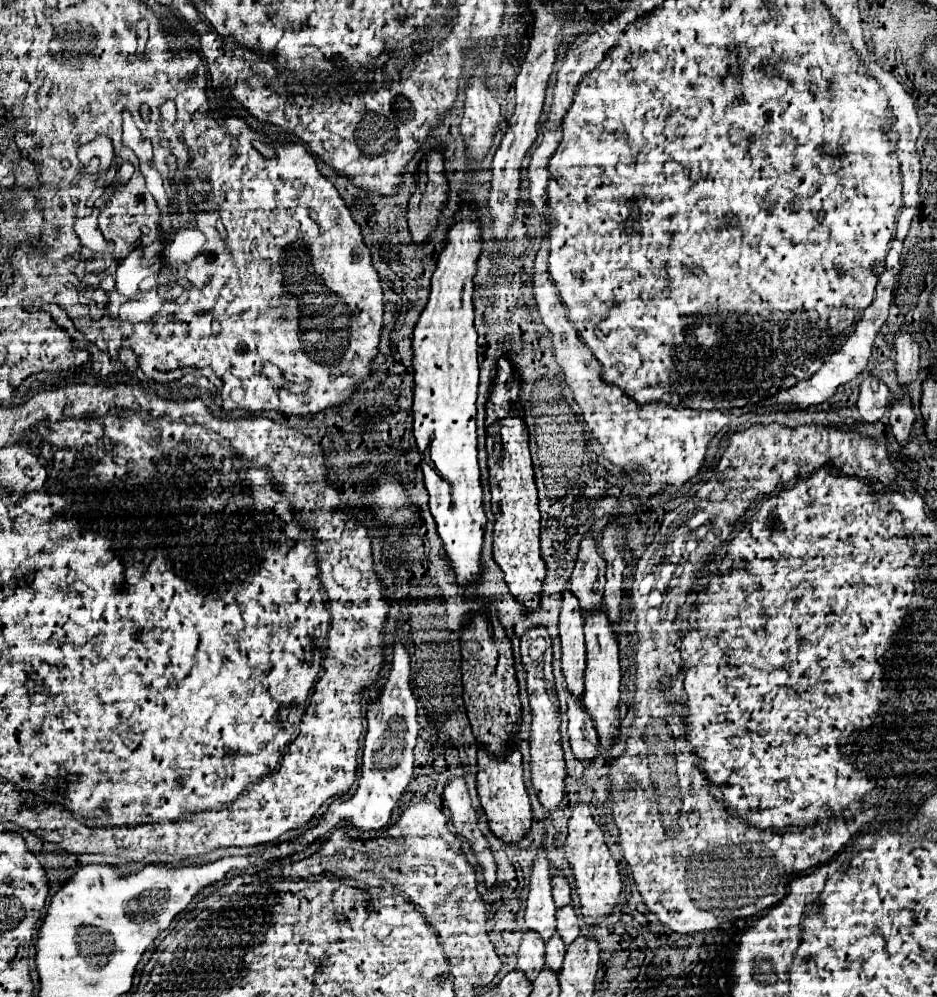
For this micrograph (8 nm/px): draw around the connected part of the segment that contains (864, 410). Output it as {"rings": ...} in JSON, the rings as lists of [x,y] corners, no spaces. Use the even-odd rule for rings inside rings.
{"rings":[[[867,376],[859,388],[857,408],[865,422],[877,422],[885,416],[889,404],[889,388],[875,376]]]}

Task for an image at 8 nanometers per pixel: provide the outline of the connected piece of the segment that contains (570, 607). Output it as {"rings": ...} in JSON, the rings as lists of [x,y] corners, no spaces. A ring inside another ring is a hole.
{"rings":[[[565,590],[561,594],[561,614],[559,614],[559,636],[561,636],[561,666],[571,694],[583,694],[583,672],[585,672],[585,642],[583,642],[583,616],[579,600],[573,592]]]}

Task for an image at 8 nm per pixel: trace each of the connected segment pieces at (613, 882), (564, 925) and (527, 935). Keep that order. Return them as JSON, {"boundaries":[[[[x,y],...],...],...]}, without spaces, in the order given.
{"boundaries":[[[[577,804],[569,816],[569,834],[565,840],[565,858],[569,860],[577,884],[577,894],[581,902],[583,916],[587,924],[599,924],[599,918],[609,914],[613,906],[619,902],[619,892],[621,892],[621,874],[617,868],[617,862],[613,860],[605,838],[603,830],[595,824],[593,816],[589,814],[585,804]]],[[[573,904],[561,906],[555,910],[555,916],[557,916],[557,932],[569,946],[579,936],[579,918],[575,914],[575,906]]],[[[525,930],[517,954],[517,968],[527,974],[527,980],[535,980],[539,970],[545,966],[545,942],[539,932]]]]}

